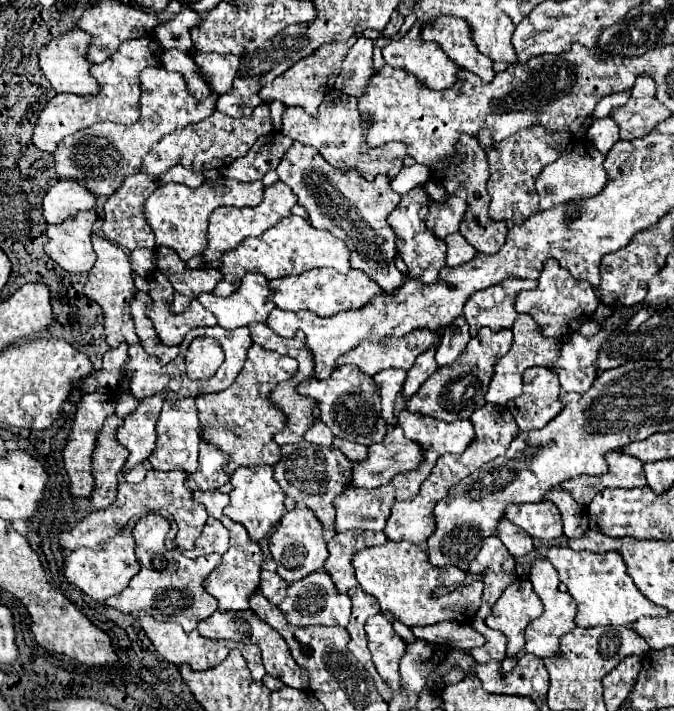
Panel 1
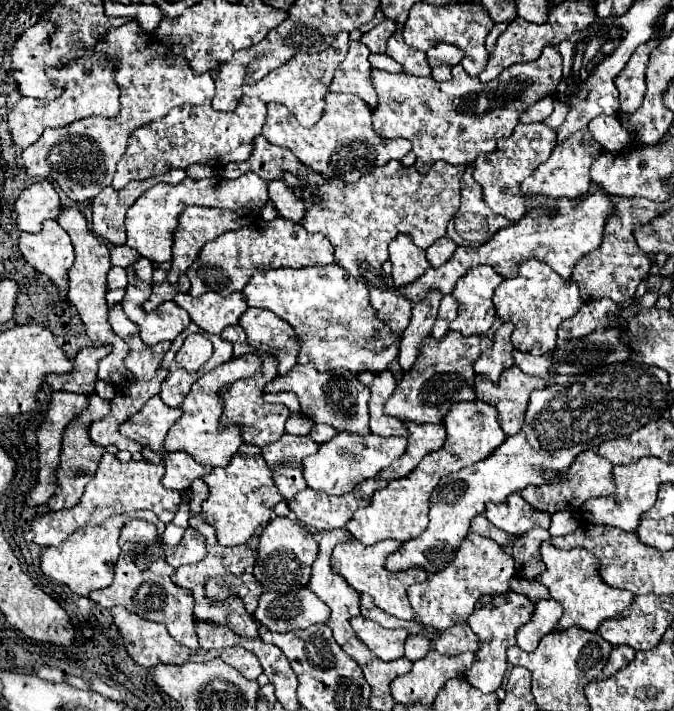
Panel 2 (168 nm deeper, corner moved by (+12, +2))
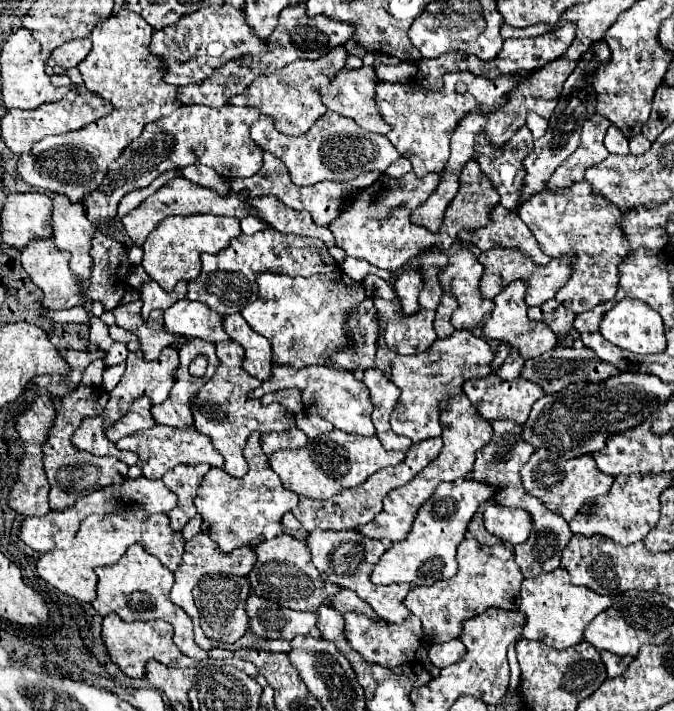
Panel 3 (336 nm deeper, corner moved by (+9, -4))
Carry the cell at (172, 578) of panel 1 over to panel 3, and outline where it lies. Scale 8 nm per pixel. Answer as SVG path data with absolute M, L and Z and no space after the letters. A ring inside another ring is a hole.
M133 545L131 549L127 549L127 553L115 565L97 567L95 575L99 579L97 581L97 597L95 597L95 601L91 601L91 605L99 615L105 617L115 611L123 621L163 619L173 625L173 629L175 629L173 641L187 657L207 659L207 653L203 649L199 649L193 641L191 617L187 617L183 613L183 609L173 605L169 599L169 591L173 585L173 573L167 567L163 567L157 557L151 557L149 553L139 549L139 545Z

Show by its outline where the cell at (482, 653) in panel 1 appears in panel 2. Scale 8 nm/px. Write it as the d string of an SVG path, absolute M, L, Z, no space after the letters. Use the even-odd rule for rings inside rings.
M456 623L454 627L440 633L440 637L434 641L434 649L446 655L456 655L464 651L476 653L480 649L480 639L472 633L468 623Z

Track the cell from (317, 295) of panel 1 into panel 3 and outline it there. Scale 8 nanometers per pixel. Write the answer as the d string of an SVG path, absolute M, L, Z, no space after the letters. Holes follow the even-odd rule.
M343 271L313 277L287 277L277 273L263 273L259 277L259 299L249 303L241 315L263 335L273 349L275 365L291 365L295 369L307 365L329 365L331 353L349 343L345 331L347 309L357 307L365 299L361 283L347 277Z

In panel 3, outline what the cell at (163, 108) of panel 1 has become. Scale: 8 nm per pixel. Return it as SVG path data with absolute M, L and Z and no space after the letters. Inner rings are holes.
M127 3L117 15L111 15L95 25L89 35L93 49L77 65L77 69L85 87L113 103L113 111L79 131L45 137L33 145L31 153L23 153L17 161L17 171L27 185L65 195L71 201L83 201L87 193L99 189L99 181L107 175L109 163L141 135L147 123L167 117L181 105L175 97L177 87L163 85L163 61L149 55L145 49L145 45L151 43L151 33L151 25Z

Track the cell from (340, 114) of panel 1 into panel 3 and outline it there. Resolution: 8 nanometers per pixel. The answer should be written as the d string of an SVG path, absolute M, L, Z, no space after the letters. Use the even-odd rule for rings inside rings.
M329 109L323 113L323 117L319 117L313 123L313 127L307 133L299 137L287 137L279 133L275 125L271 125L271 119L261 115L251 125L251 139L257 143L259 149L273 153L285 163L289 177L295 185L315 185L319 181L333 181L333 179L349 181L359 173L385 171L393 161L401 157L385 135L369 133L361 129L355 121L331 113Z

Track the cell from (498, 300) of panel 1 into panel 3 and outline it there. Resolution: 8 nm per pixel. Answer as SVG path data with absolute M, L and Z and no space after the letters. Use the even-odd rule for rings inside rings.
M467 247L455 251L449 257L447 267L439 271L441 287L445 287L459 303L453 311L453 325L457 329L475 329L483 323L487 313L491 313L493 303L483 299L479 293L479 281L483 275L483 265L479 265L473 251Z

